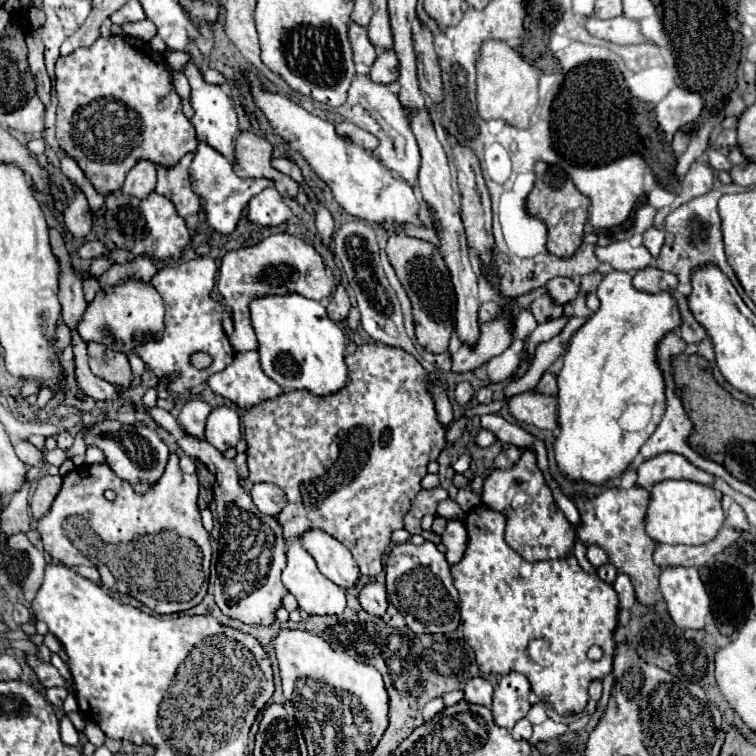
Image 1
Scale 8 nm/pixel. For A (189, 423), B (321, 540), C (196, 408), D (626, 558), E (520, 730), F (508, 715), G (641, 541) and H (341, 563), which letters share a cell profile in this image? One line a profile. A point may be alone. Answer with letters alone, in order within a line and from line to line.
A C
B H
D G
E
F

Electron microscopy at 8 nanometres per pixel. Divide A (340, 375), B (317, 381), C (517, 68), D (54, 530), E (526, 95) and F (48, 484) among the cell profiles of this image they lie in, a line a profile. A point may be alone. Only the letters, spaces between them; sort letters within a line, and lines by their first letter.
A B
C E
D
F

